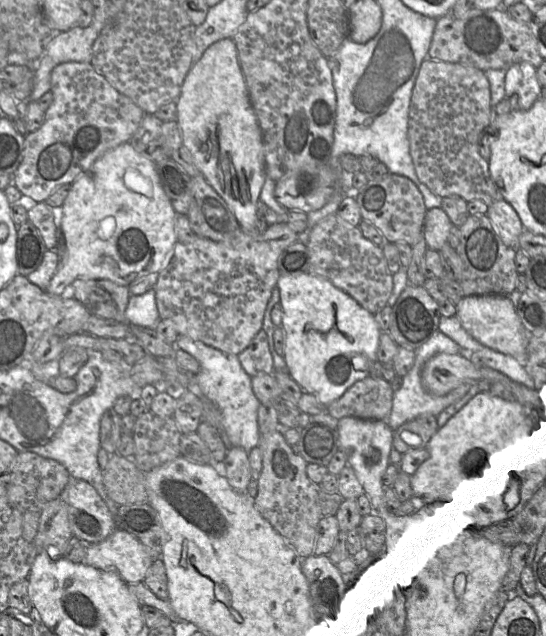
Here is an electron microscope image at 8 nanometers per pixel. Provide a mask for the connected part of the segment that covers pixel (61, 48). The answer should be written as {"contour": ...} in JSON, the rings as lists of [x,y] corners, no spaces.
{"contour":[[[91,25],[56,32],[40,58],[32,64],[33,86],[28,99],[37,101],[50,91],[51,72],[57,65],[71,61],[91,63],[92,45],[98,34]]]}

